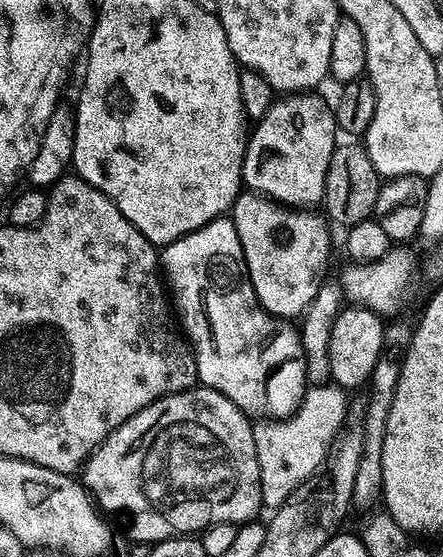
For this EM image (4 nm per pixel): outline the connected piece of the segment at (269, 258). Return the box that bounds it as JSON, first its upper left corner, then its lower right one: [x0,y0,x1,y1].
[232,191,330,318]

